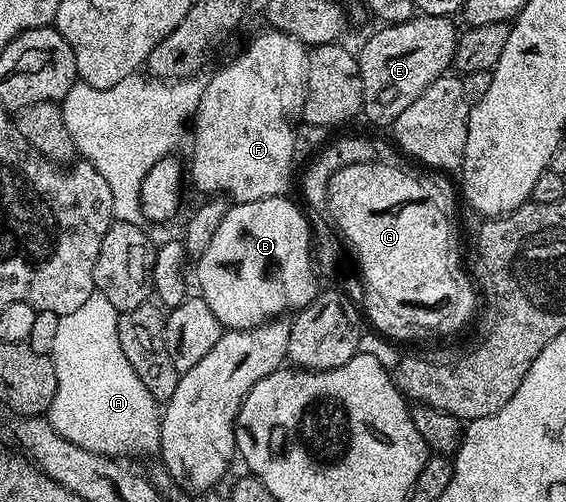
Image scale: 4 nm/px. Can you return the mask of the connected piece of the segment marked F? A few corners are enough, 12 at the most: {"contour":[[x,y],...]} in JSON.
{"contour":[[276,29],[209,75],[195,184],[283,197],[308,47]]}

